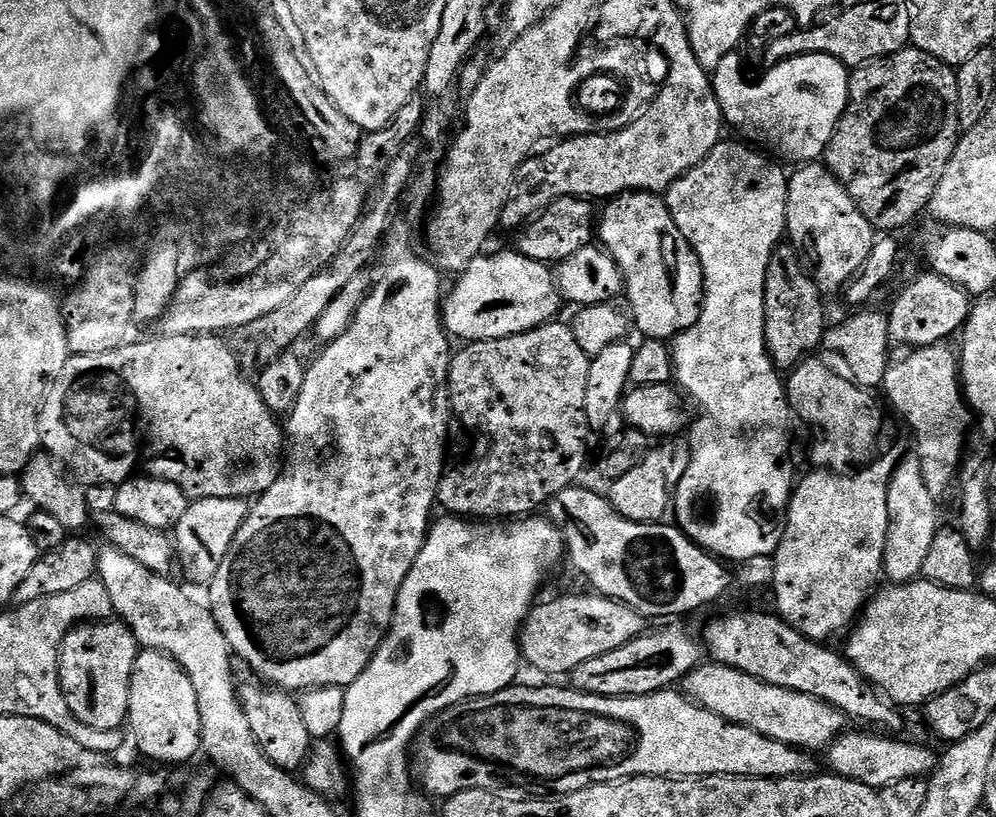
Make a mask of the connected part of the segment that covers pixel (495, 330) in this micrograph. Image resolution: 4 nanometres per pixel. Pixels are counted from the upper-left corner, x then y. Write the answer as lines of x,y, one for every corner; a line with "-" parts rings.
519,250
512,252
496,252
493,256
481,254
475,256
472,261
459,273
456,285
452,293
447,293
442,304
442,319
444,330
449,337
460,339
460,342
475,342
478,340
497,340
498,338
510,338
514,334
529,332
535,328
541,328
543,324
555,321
560,312
562,297
556,289
556,278
553,269
542,262
534,262
526,258

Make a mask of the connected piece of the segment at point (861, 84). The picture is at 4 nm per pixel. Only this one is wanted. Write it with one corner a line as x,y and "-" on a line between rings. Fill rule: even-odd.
909,46
901,52
895,52
885,56
882,60
857,68
849,75
848,105
842,118
836,123
836,129
826,146
822,160
826,167
844,184
844,189
850,194
850,198
854,198
858,210
862,210
862,214
871,222
877,233
896,234
899,233
899,228
914,223
919,218
920,211
923,213
927,209
934,190
938,190
938,182
942,182
942,174
946,174
946,166
950,166
950,158
954,154
961,135
962,129
958,118
958,78
955,71
941,60
934,59
930,54

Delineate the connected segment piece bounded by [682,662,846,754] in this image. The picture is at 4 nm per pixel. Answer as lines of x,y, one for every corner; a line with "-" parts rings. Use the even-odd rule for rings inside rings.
708,662
695,668
690,675
684,677
682,688
693,704
698,704
701,708
726,718
732,724
741,724
766,738
774,738
778,742
788,744
791,748
807,750
812,754
816,754
819,748
820,751
828,749
846,732
846,726
844,726
844,724
846,725
846,717
826,702
822,702
810,694
798,694
794,690
786,690
782,686
770,686
742,670
727,668
725,664

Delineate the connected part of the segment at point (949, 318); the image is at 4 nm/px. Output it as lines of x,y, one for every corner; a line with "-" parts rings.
935,274
927,275
918,277
913,284
908,285
893,302
892,312
887,313
890,326
888,343
904,348
900,350
915,350
947,341
949,339
947,336
955,337
968,321
970,311
968,293
946,278

